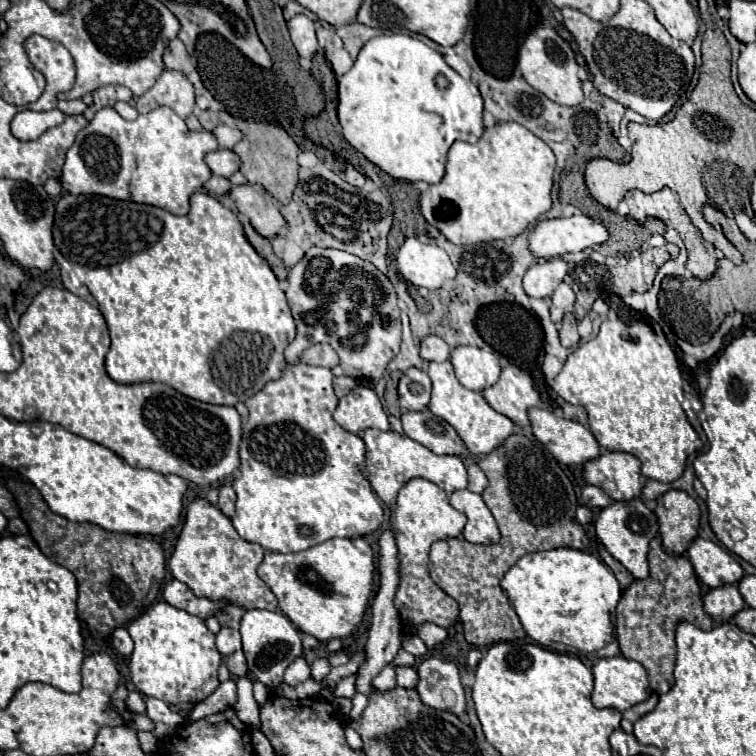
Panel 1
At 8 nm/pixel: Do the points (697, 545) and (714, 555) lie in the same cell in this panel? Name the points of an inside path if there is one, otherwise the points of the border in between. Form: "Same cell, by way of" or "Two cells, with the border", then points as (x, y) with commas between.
Same cell, by way of (710, 546)

